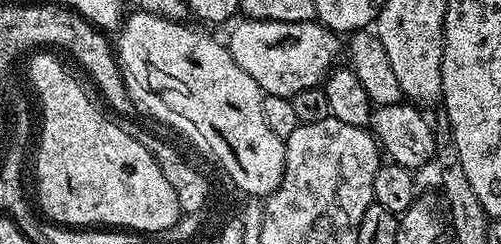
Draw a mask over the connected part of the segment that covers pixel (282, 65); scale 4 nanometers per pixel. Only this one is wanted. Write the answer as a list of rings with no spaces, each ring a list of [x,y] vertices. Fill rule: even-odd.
[[[244,19],[232,31],[232,36],[226,39],[226,46],[234,61],[260,86],[265,95],[277,95],[291,99],[293,95],[303,90],[319,88],[328,78],[328,72],[337,62],[336,54],[341,54],[342,43],[339,43],[337,32],[328,30],[323,23],[279,23],[278,21],[258,21]]]

